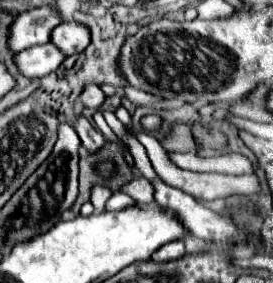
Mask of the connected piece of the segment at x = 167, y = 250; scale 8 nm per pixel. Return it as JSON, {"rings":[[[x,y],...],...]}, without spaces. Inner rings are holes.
{"rings":[[[177,240],[173,244],[161,246],[151,258],[153,258],[153,262],[171,262],[171,260],[177,260],[181,256],[185,256],[185,244],[181,240]]]}

